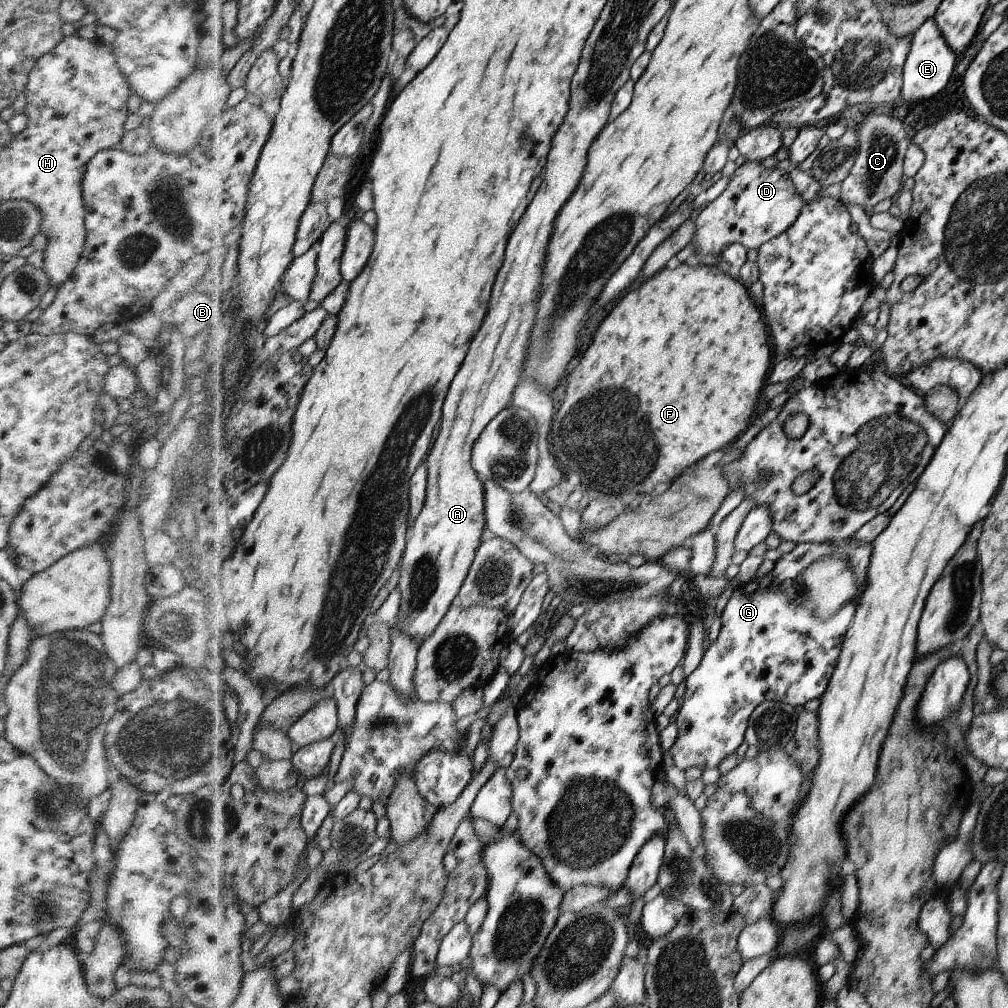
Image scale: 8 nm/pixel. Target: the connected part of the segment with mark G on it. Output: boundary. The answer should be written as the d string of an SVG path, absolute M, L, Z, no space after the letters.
M848 539L843 544L836 542L832 544L828 544L828 542L815 543L810 541L797 544L790 552L783 554L775 562L774 568L766 576L760 578L754 577L748 582L737 584L724 611L721 613L721 628L718 638L704 653L700 666L685 678L680 687L680 707L672 719L678 725L678 734L676 742L674 742L668 751L673 764L678 766L680 770L685 771L686 768L690 768L691 766L696 766L702 770L717 768L724 758L730 756L740 746L740 740L745 740L744 726L748 724L748 719L752 712L754 712L754 709L764 701L786 703L796 708L796 706L804 706L812 698L823 696L832 674L834 674L835 666L838 664L843 642L846 640L847 630L854 620L857 600L860 598L860 594L862 594L862 589L867 585L867 570L871 561L873 546L872 543L858 546L854 544L854 539Z

